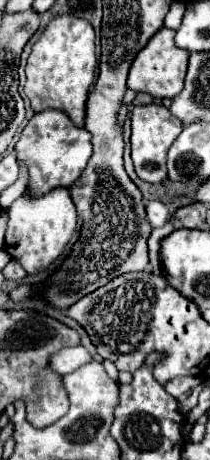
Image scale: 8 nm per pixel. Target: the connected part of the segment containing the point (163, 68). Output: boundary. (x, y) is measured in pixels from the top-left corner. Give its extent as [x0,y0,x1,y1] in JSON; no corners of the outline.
[127,27,189,99]

